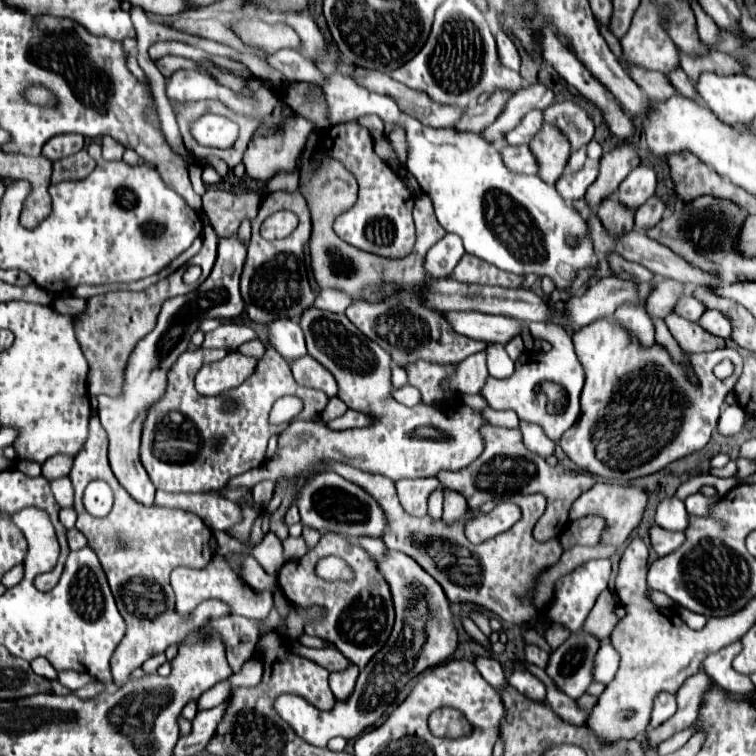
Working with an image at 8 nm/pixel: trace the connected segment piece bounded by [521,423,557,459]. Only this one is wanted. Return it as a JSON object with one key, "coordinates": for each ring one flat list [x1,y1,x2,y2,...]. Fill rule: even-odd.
{"coordinates":[[521,423,521,433,523,433,523,443,529,451,537,453,539,457,549,457,549,455,555,455,555,449,557,445,545,437,543,431,537,429,537,425,527,425,527,423]]}

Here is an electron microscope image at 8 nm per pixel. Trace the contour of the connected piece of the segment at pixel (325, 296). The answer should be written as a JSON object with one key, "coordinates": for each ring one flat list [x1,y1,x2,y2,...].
{"coordinates":[[321,289,315,297,313,307,323,309,323,311,333,311,333,313,343,313,353,301,355,301,355,297,341,293,337,289]]}

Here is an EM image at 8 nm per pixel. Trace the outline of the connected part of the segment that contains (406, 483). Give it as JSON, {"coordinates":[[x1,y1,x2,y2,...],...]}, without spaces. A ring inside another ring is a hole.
{"coordinates":[[435,477,427,479,403,479,395,483,397,497,405,513,413,517,425,517,427,513,427,495,439,487,439,481]]}

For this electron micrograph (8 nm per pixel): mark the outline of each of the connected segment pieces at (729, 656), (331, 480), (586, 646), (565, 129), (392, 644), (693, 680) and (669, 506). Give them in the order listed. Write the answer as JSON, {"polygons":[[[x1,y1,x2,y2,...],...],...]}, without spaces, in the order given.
{"polygons":[[[737,641,737,643,731,643,731,645,723,647,721,651,709,655,703,661,703,671,709,673,709,677,715,683,719,683,723,689,727,689,729,693,749,697,747,693,753,693,755,691,755,685,751,683,751,679,747,675,741,675,741,673,737,673,731,667,731,661,739,653,739,649,741,649,741,643]],[[335,471,317,473,315,477,307,479,301,495,297,497,297,505,301,511,301,523,309,529,319,533,339,533,345,537,383,537,389,529,385,511,381,505,359,485,343,479]],[[571,633,571,637,551,653,545,673,559,691,571,699,579,699,593,681,593,659,599,641,587,633]],[[573,101,553,103,545,111,545,121,553,127,557,127,571,143,571,151,577,151,585,147,595,133,595,125,589,119,589,115,577,107]],[[389,551,387,559,379,563,379,571,387,577,395,601,395,625,387,645,361,669,355,689,347,701,335,701,331,711,319,711,299,695,281,695,275,701,277,713,295,729,295,733,315,747,325,747,329,739,341,735,353,739,367,727,377,723,387,707,395,701,399,689,403,689,415,675,427,667,435,667,455,653,459,633,449,609,449,601,441,585,425,573,409,555,401,551]],[[703,671,695,673,693,677,689,677,683,683,683,687,677,693,677,713,673,717,669,717,661,727,651,729,647,735,647,745,651,749,657,749,659,743,669,739,677,731,683,731,689,725,693,725,693,721,697,719,697,711,699,711,703,693,707,691,709,683,711,681,709,681,709,677,705,677]],[[667,497,663,499,657,509,655,509,655,523,661,525,663,529,671,531,683,531,687,527,689,515,681,499,677,497]]]}

